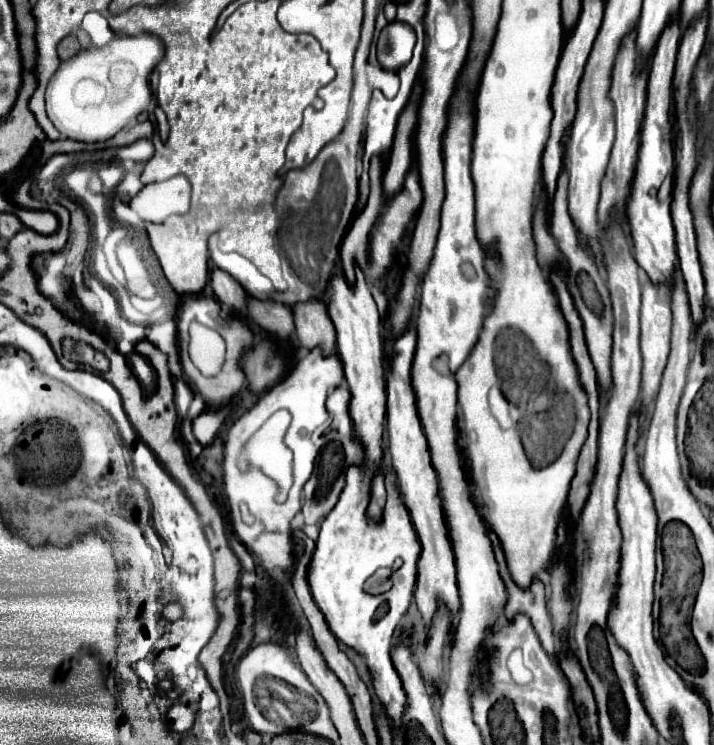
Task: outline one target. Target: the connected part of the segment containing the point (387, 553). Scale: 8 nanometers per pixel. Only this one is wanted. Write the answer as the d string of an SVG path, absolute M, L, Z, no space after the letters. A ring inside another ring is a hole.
M347 469L347 485L333 507L333 511L321 523L317 547L311 559L309 569L309 587L311 595L325 615L325 621L333 635L345 645L353 647L361 657L365 657L367 667L373 675L377 699L391 723L395 723L405 711L405 693L401 687L401 679L393 669L389 649L395 627L405 615L417 573L417 557L421 553L421 545L417 541L411 519L407 517L407 509L403 509L403 501L399 501L399 491L393 485L393 477L385 475L387 481L387 505L381 523L371 523L365 515L369 495L367 483L371 481L371 469ZM401 559L401 567L391 575L391 589L385 593L367 593L363 589L365 581L381 567L393 567L393 563Z

